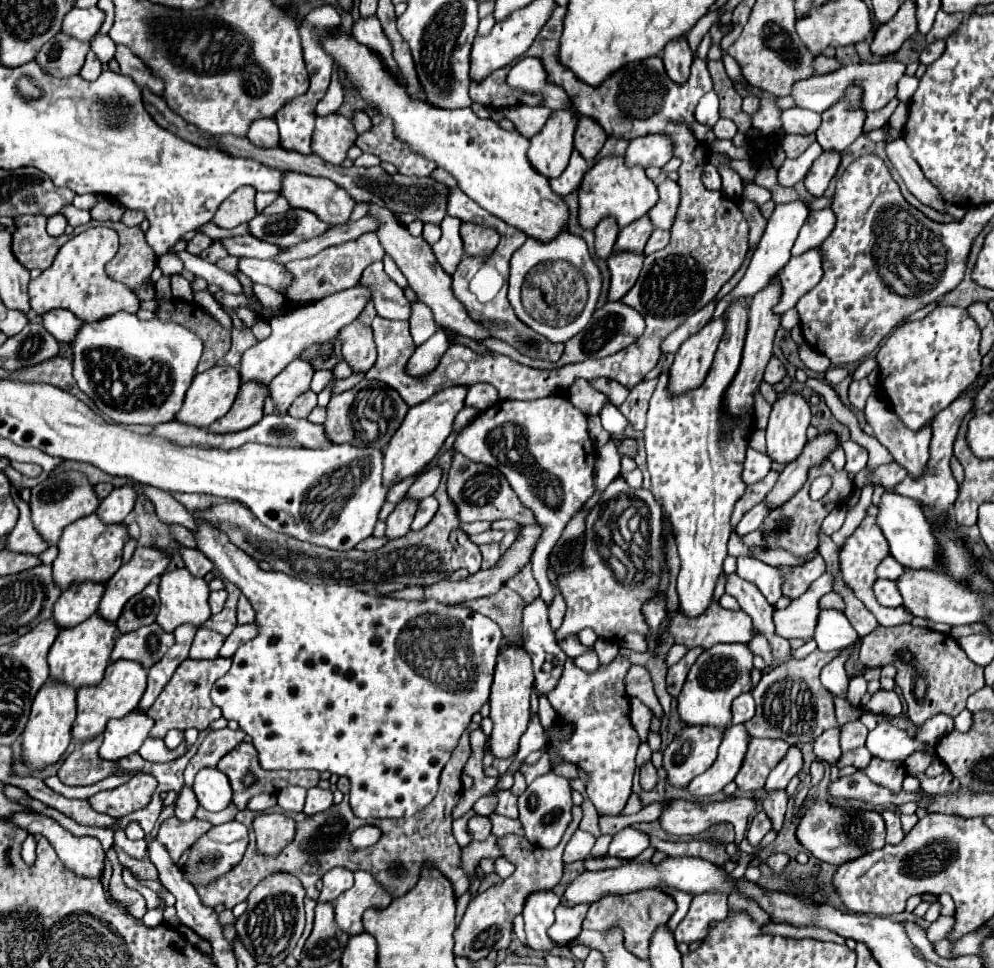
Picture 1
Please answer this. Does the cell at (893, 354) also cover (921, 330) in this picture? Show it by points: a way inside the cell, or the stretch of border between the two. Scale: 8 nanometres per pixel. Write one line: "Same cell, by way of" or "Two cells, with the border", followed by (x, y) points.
Same cell, by way of (902, 349)

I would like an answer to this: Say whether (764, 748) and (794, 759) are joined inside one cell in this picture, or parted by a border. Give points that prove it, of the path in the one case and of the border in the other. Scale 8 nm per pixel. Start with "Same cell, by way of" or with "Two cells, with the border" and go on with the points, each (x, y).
Two cells, with the border (763, 789), (772, 769), (782, 761), (791, 746)

